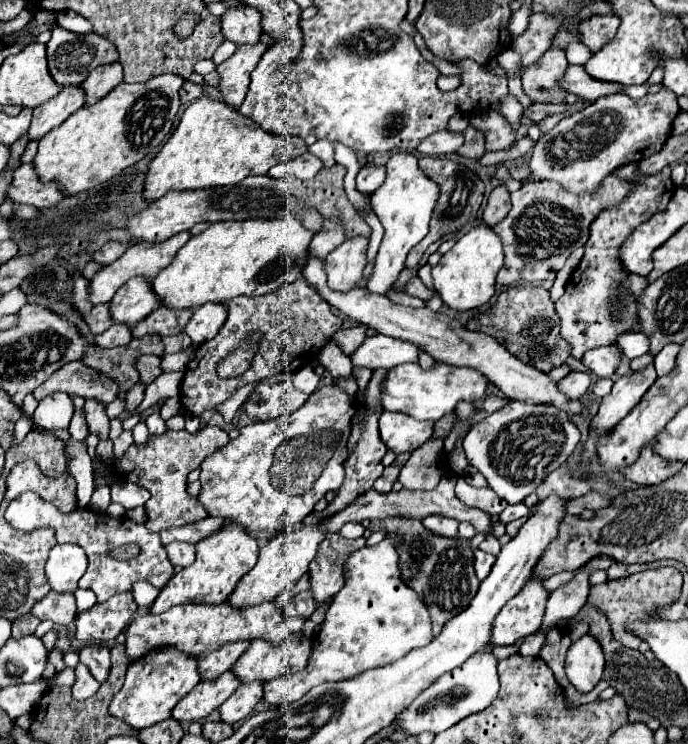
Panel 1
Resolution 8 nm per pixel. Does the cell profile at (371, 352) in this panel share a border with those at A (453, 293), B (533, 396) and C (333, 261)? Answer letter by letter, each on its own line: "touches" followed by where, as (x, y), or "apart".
A: apart
B: touches (399, 338)
C: apart

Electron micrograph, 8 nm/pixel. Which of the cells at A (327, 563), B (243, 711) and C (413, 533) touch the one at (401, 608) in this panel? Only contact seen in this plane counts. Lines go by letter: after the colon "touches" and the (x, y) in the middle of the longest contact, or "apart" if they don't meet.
A: touches (343, 573)
B: touches (263, 689)
C: touches (408, 583)

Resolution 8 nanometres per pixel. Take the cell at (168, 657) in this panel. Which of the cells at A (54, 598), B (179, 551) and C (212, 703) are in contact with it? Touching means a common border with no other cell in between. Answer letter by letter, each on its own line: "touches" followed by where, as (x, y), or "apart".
A: apart
B: apart
C: touches (184, 696)

